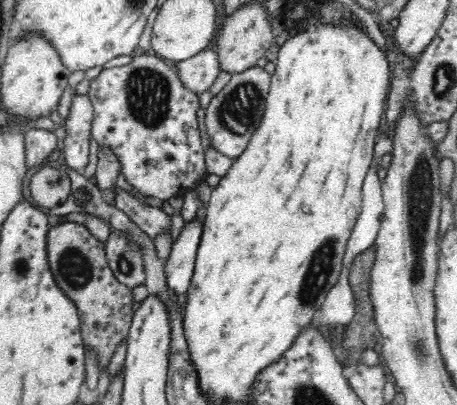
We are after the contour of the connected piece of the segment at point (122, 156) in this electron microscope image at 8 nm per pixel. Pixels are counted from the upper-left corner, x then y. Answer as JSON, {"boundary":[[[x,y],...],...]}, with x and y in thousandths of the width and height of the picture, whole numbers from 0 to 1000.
{"boundary":[[[302,136],[291,141],[276,160],[254,163],[247,168],[228,165],[201,200],[197,200],[197,220],[190,227],[190,237],[204,259],[206,294],[201,299],[201,333],[219,360],[236,360],[249,370],[254,385],[263,395],[267,410],[267,452],[276,459],[298,464],[302,474],[315,479],[315,484],[339,486],[350,494],[368,494],[389,477],[407,477],[414,469],[427,469],[438,452],[451,447],[457,422],[449,400],[446,363],[438,351],[438,323],[433,321],[433,269],[438,269],[438,249],[433,249],[433,227],[425,227],[420,217],[411,217],[394,188],[385,180],[383,160],[368,160],[363,146],[341,136]]]}

